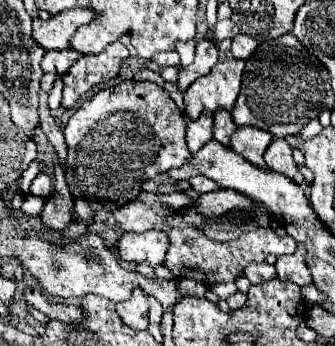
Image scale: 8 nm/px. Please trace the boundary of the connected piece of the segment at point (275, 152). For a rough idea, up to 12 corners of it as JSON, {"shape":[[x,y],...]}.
{"shape":[[285,139],[265,151],[267,167],[303,183]]}

